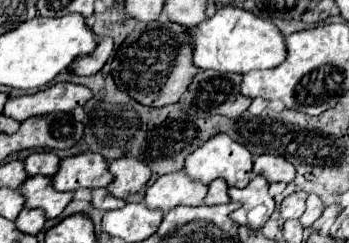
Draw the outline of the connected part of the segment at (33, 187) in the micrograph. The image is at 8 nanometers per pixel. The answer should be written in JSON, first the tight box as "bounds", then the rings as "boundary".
{"bounds":[18,175,72,219],"boundary":[[[44,175],[28,177],[18,191],[24,195],[26,209],[42,209],[48,219],[58,217],[72,199],[72,193],[54,191],[50,177]]]}

